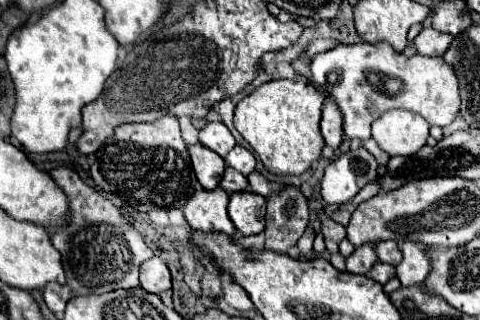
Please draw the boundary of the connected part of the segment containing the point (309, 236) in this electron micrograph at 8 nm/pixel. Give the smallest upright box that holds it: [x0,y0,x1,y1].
[297,226,315,256]

